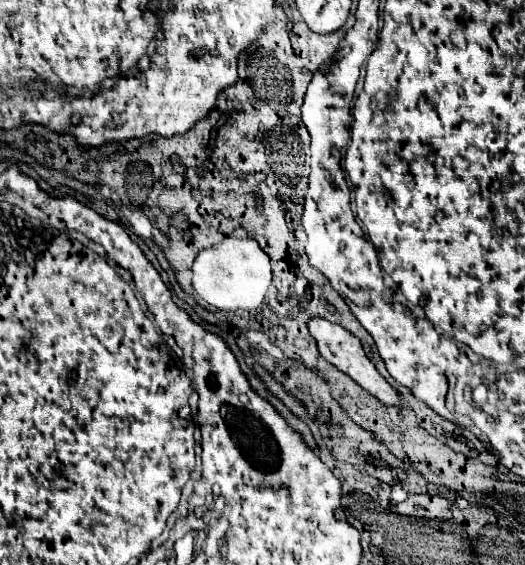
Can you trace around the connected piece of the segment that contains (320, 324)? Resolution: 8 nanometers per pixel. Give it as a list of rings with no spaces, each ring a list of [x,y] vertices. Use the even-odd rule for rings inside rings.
[[[312,316],[308,322],[308,330],[314,336],[314,340],[318,342],[318,352],[330,362],[334,364],[338,370],[342,370],[344,374],[348,374],[350,378],[354,378],[362,388],[370,390],[376,398],[380,398],[380,402],[384,404],[398,404],[400,398],[398,394],[392,390],[392,386],[380,376],[380,372],[376,370],[376,366],[372,364],[372,360],[364,354],[364,348],[360,344],[360,340],[356,336],[352,336],[346,328],[342,328],[340,324],[332,324],[326,318],[318,318]]]

